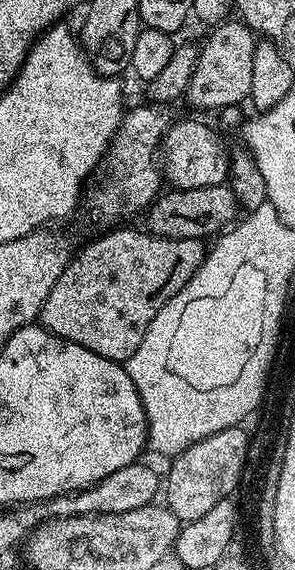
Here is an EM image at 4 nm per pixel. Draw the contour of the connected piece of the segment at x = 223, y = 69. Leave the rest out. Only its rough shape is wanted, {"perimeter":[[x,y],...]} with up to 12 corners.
{"perimeter":[[226,19],[185,92],[197,109],[249,101],[258,38]]}

